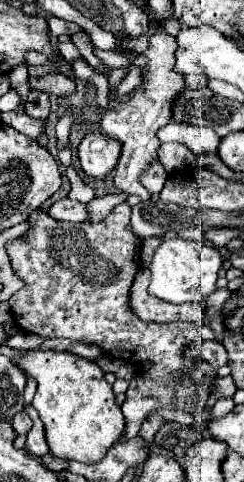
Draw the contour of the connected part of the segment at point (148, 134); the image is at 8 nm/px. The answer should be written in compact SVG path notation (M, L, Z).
M153 20L151 28L155 30L149 38L149 46L143 52L143 56L147 58L147 68L143 74L143 84L139 88L135 88L129 94L129 100L123 104L117 104L113 110L105 112L105 116L101 118L101 128L105 132L105 136L115 138L123 144L123 152L117 164L117 174L115 174L115 186L121 192L127 194L137 194L141 200L149 200L149 192L141 186L139 176L141 172L151 164L151 160L157 158L157 148L159 148L159 138L155 136L155 132L173 122L171 118L171 102L175 100L175 94L179 94L179 90L185 90L185 78L183 74L175 72L175 50L177 50L177 42L175 36L169 36L163 32L161 24Z

